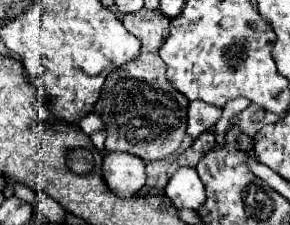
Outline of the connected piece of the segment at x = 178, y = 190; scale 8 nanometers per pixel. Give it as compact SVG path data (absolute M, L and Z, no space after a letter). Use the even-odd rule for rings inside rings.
M180 167L170 177L164 193L178 209L198 209L206 199L204 185L194 167Z

